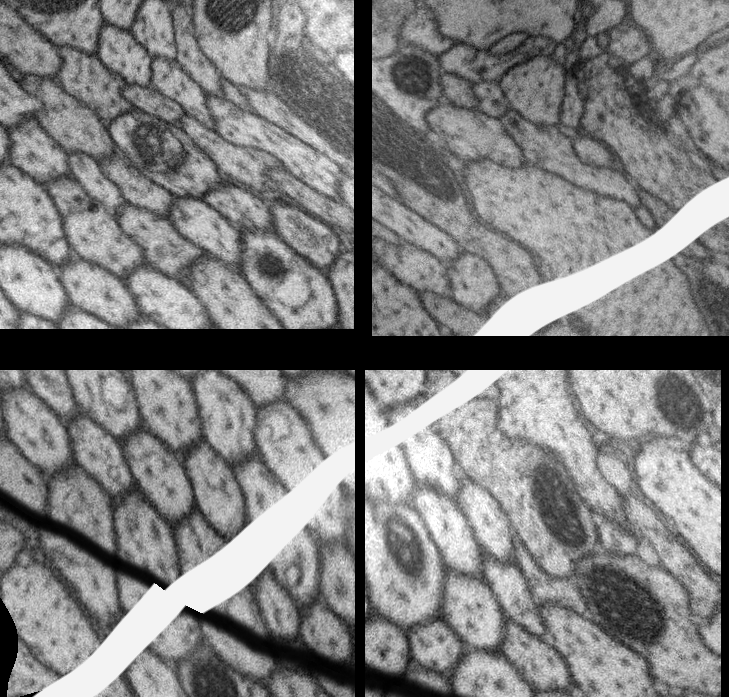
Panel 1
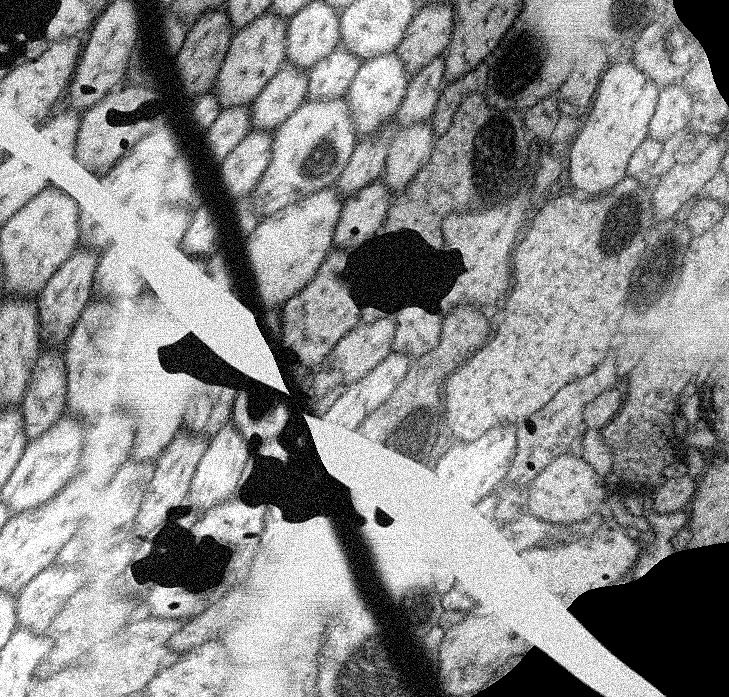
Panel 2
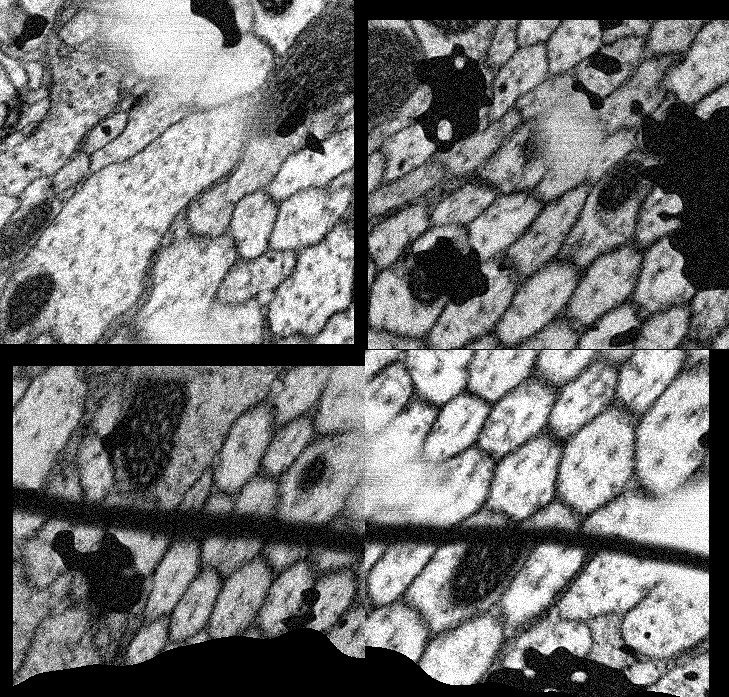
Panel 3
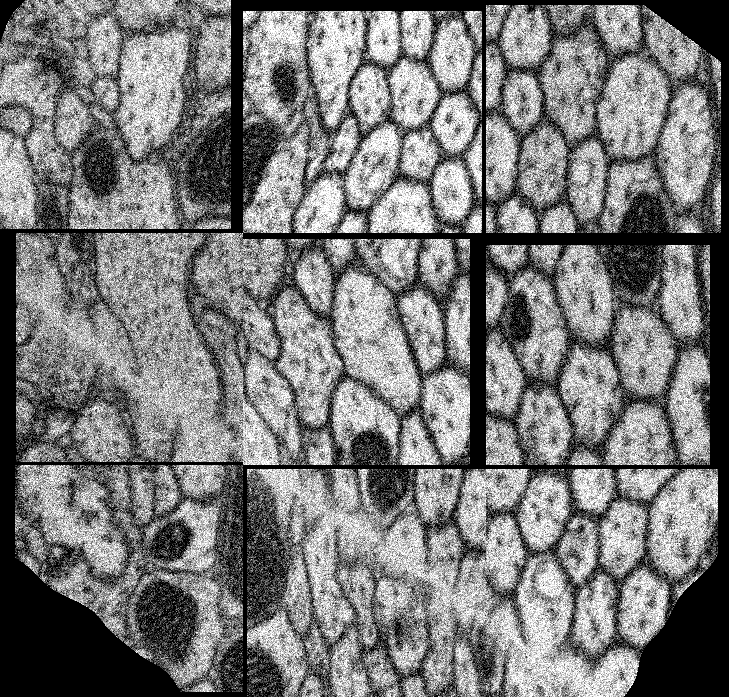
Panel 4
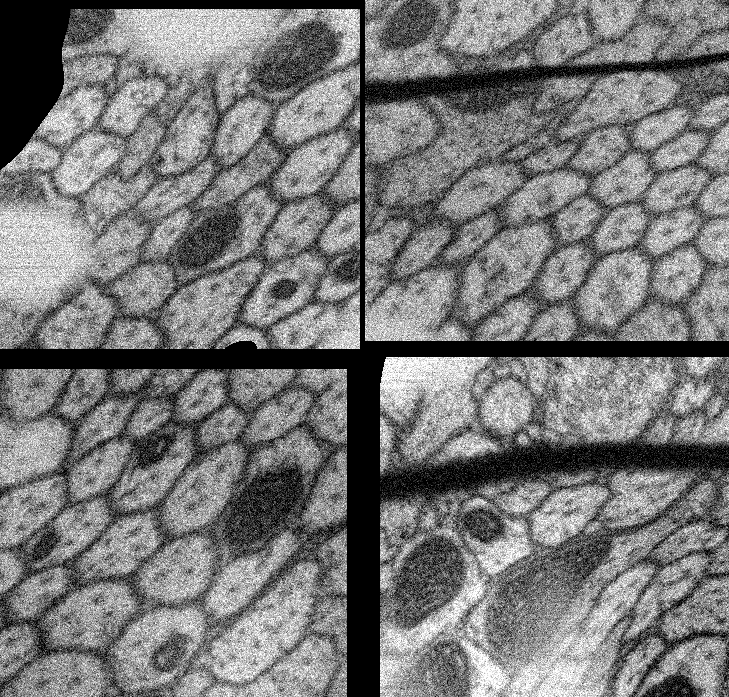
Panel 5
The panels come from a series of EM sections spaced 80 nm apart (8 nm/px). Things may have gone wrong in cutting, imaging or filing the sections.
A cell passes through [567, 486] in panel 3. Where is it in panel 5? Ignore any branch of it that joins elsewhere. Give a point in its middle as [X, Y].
[89, 617]

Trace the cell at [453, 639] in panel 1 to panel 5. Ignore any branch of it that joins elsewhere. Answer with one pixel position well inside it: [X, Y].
[576, 221]

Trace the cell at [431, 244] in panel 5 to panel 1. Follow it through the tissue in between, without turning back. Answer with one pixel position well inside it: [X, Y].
[431, 461]

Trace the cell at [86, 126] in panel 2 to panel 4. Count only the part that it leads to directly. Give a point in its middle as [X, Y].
[644, 346]

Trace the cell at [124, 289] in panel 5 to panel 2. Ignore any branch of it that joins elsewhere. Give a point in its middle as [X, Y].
[39, 600]

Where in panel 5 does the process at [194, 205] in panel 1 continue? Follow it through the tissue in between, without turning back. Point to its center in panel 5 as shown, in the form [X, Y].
[236, 134]

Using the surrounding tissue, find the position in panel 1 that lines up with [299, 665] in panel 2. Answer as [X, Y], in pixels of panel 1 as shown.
[182, 33]

